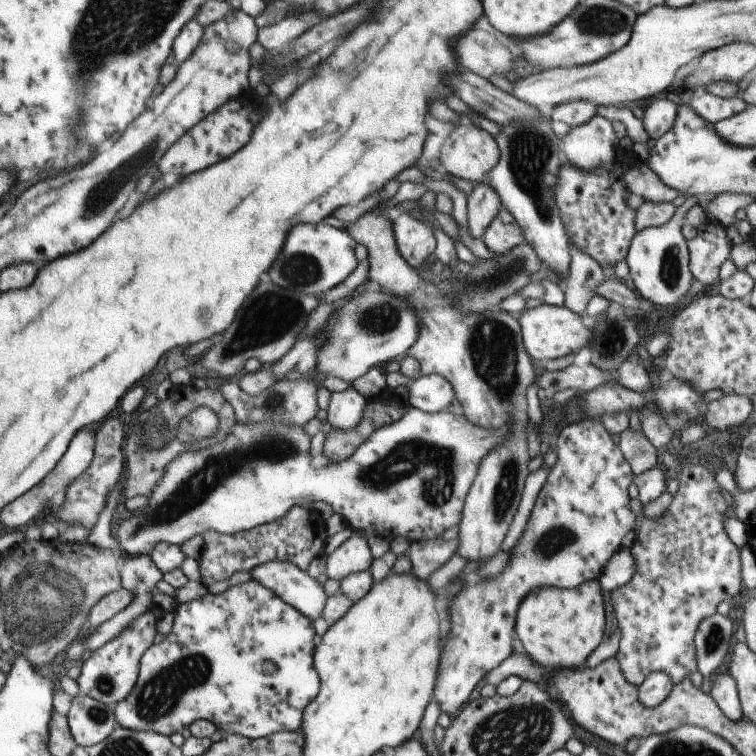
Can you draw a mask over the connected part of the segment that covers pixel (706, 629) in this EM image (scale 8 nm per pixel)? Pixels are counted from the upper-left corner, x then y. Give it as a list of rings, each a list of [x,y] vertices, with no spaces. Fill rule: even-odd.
[[[714,613],[702,619],[694,634],[697,652],[697,677],[703,684],[726,662],[734,628],[728,617]]]

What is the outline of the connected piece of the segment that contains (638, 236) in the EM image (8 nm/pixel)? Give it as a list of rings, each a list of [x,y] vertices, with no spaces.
[[[687,196],[685,202],[676,208],[670,222],[660,226],[650,226],[640,232],[636,231],[626,254],[625,263],[628,265],[632,278],[632,288],[652,305],[672,306],[688,292],[694,278],[689,269],[689,250],[686,239],[681,231],[688,210],[697,204],[701,198]]]

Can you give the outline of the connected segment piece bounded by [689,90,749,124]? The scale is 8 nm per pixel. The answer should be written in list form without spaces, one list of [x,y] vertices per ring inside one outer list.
[[[698,90],[692,95],[689,102],[690,108],[706,122],[720,122],[730,118],[749,107],[740,96],[736,98],[720,98],[706,90]]]

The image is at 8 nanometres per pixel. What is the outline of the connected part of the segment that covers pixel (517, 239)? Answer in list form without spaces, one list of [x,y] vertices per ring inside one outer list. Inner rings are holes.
[[[506,208],[498,211],[482,239],[488,250],[495,255],[506,254],[526,242],[522,228],[518,226],[516,218]]]

